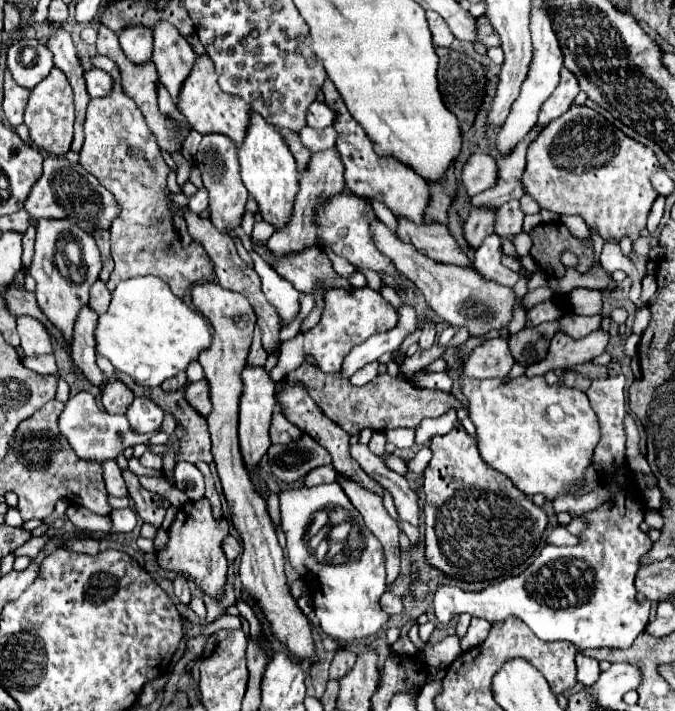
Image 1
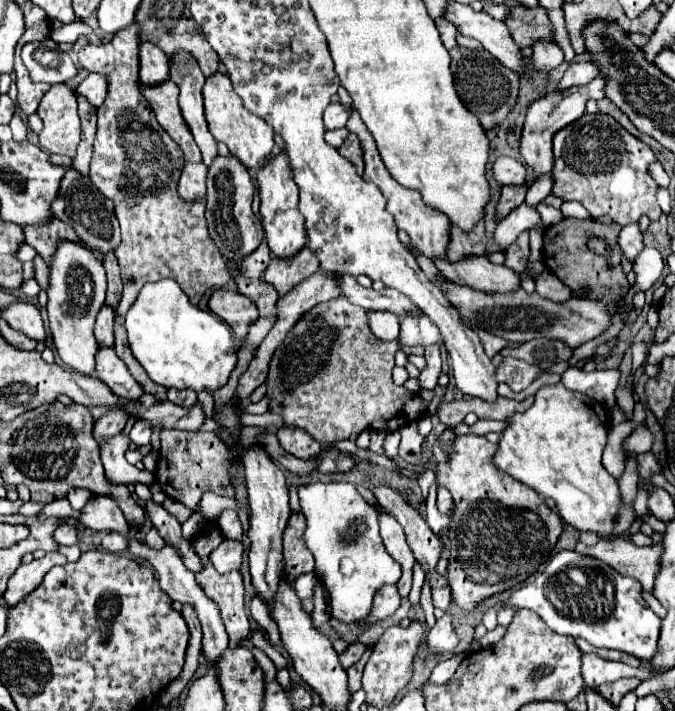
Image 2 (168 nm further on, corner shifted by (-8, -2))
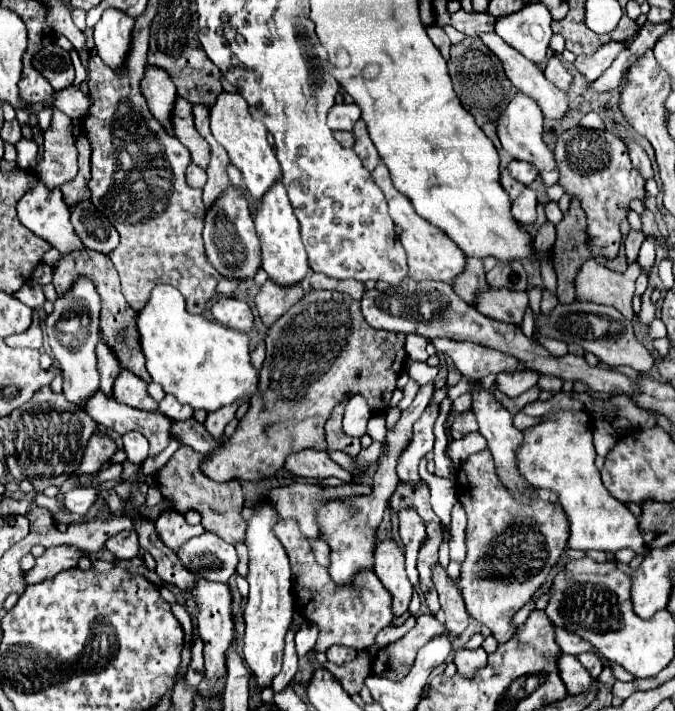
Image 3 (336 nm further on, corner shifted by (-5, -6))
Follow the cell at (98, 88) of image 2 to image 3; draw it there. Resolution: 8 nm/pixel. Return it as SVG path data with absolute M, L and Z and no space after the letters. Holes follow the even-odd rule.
M61 90L61 92L57 92L53 106L59 108L61 112L65 112L69 118L81 120L91 106L91 98L89 98L89 94L85 94L81 90Z

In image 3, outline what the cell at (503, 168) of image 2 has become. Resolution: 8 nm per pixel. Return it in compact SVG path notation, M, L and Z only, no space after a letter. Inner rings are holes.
M513 160L509 166L507 166L507 170L509 170L509 174L515 178L515 180L519 180L519 182L523 182L525 186L529 186L535 178L537 178L537 170L535 170L535 166L531 166L529 162L519 162L519 160Z

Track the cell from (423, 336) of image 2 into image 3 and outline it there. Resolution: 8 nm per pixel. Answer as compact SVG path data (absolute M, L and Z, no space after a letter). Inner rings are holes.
M433 338L431 344L435 346L437 354L447 354L453 364L461 370L463 376L469 378L485 378L491 372L501 370L519 370L525 368L513 356L501 354L497 350L473 344L473 342L455 342L451 338Z

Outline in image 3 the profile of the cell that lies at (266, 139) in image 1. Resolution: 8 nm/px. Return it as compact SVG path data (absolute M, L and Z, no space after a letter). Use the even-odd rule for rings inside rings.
M277 180L271 186L271 190L263 194L257 214L255 214L255 228L261 240L263 270L269 274L269 278L281 286L291 286L291 284L301 282L307 276L309 264L307 264L307 254L303 250L301 234L299 234L299 222L293 214L293 206L287 198L287 190L281 180Z

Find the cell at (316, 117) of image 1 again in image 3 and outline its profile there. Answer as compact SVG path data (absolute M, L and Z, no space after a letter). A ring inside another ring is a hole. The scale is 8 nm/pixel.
M335 104L327 114L327 124L331 130L351 130L359 120L359 108L355 104Z

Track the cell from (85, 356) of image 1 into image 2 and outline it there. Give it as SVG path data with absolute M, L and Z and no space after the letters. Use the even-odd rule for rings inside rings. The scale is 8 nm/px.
M100 348L96 358L96 378L100 378L104 384L110 386L110 390L122 398L138 400L144 390L134 380L134 376L128 372L126 364L116 356L114 348Z

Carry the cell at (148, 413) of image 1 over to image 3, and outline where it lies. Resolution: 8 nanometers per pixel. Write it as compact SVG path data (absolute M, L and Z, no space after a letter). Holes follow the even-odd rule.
M127 432L123 434L123 448L127 452L127 458L135 464L141 464L147 458L149 452L149 442L143 434L139 432Z

